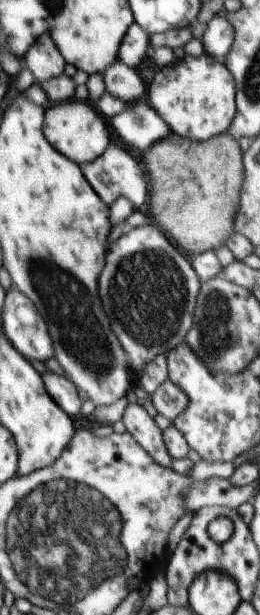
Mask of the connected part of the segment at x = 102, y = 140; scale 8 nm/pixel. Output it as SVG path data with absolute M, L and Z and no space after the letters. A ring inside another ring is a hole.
M72 98L63 103L46 105L43 133L58 152L79 166L97 159L110 144L107 124L95 108L88 104L88 100L76 101Z

